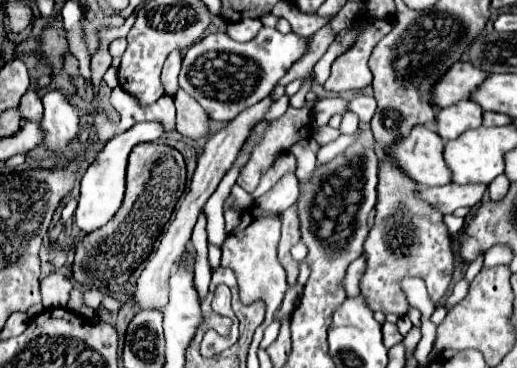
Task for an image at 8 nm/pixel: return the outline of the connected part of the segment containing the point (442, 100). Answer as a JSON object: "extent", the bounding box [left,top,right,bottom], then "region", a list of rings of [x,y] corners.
{"extent":[433,62,489,108],"region":[[[457,62],[433,88],[433,104],[445,108],[459,100],[469,100],[471,90],[477,90],[485,78],[489,78],[489,72],[477,70],[471,62]]]}

